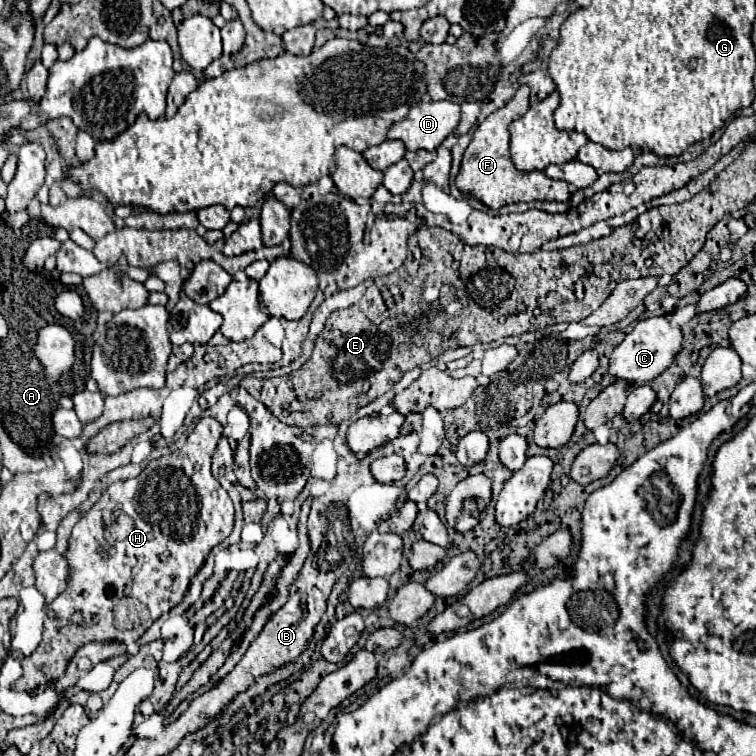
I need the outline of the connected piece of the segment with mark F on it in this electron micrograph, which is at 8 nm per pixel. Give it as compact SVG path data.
M528 85L518 87L516 95L510 99L510 103L506 103L502 109L494 111L492 115L488 115L478 125L472 143L464 151L460 173L456 177L456 187L462 193L470 193L472 197L482 201L492 211L498 211L500 207L504 207L508 203L518 203L518 201L526 201L526 203L530 203L530 201L560 201L560 203L568 203L570 201L568 183L554 181L554 179L546 177L542 171L520 173L510 163L510 151L508 151L510 133L508 133L508 127L510 127L512 121L516 121L518 117L522 117L528 111L528 107L530 107L528 99L530 99L530 87Z

